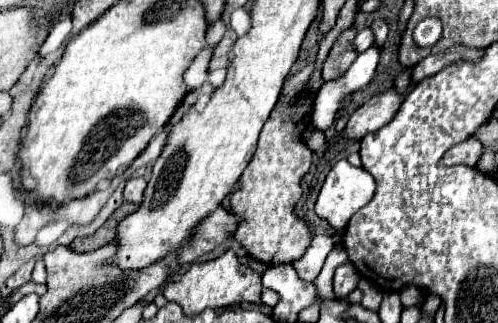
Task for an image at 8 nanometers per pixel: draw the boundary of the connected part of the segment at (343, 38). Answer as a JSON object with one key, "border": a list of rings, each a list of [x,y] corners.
{"border":[[[354,25],[338,35],[338,39],[330,49],[328,59],[324,61],[324,69],[322,69],[324,81],[342,77],[348,71],[348,67],[354,63],[354,59],[358,57],[358,51],[354,49],[354,37],[356,37]]]}

